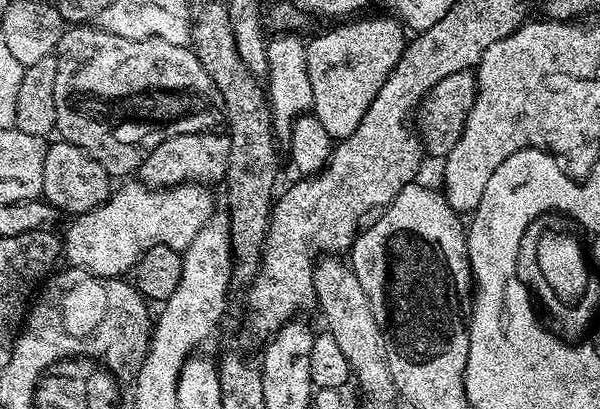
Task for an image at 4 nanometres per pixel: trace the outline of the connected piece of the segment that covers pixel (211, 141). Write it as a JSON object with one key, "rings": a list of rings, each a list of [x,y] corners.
{"rings":[[[224,131],[179,134],[175,138],[167,138],[167,142],[159,142],[159,146],[147,154],[139,169],[139,180],[149,188],[173,188],[177,184],[209,180],[221,182],[225,178],[230,154],[231,142]]]}

